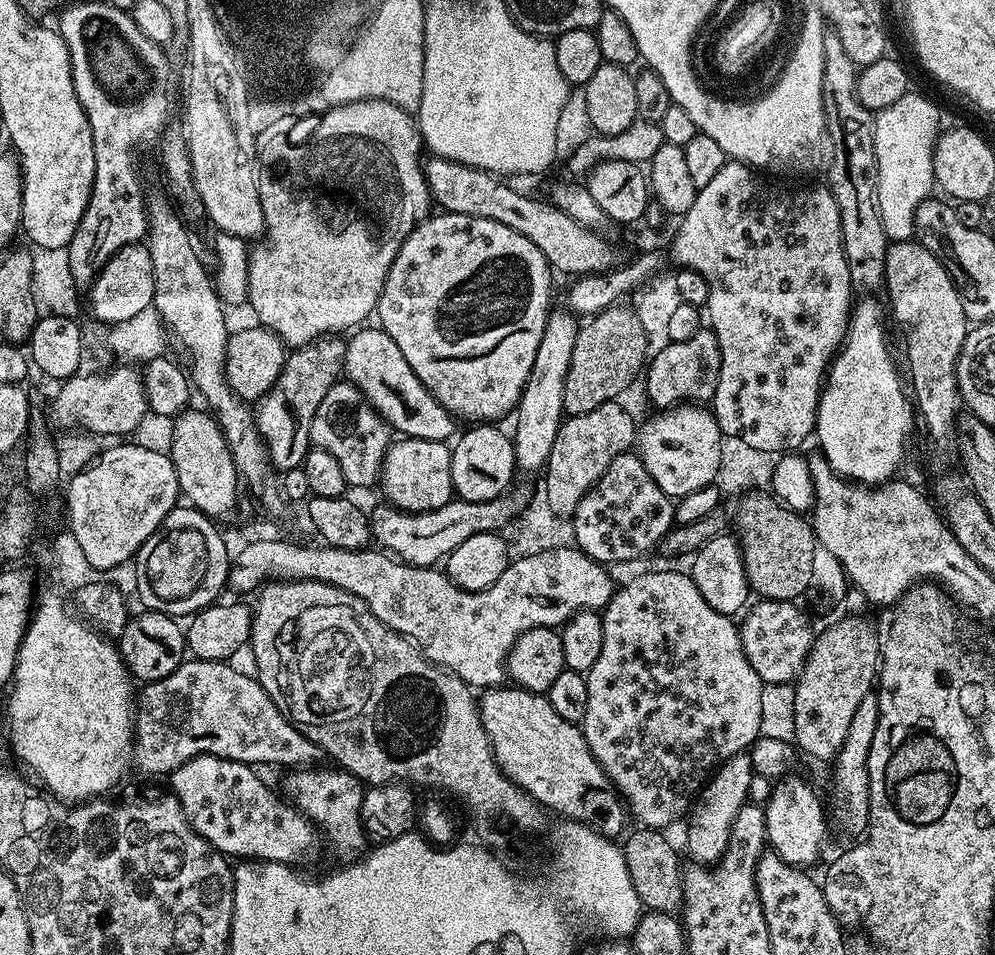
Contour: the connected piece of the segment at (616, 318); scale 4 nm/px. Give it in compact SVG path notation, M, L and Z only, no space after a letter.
M620 307L605 308L603 312L598 312L595 316L585 319L580 325L578 338L574 338L574 354L570 354L570 370L566 370L564 411L568 416L590 414L590 410L598 410L598 406L616 401L618 394L622 394L622 390L641 375L642 369L649 359L647 332L643 330L642 324L639 322L635 307Z

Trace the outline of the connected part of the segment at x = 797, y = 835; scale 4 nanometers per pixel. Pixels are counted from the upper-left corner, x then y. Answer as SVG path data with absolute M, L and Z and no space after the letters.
M789 774L779 781L780 784L768 796L768 804L763 805L764 810L764 830L767 843L771 851L777 852L787 864L797 866L809 866L820 856L820 847L824 844L824 835L828 832L826 820L826 808L820 805L820 800L816 797L816 792L804 780L799 780L796 774Z

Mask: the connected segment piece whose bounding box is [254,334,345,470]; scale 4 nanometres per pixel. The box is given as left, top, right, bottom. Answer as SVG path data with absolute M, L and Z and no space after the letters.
M329 334L287 353L284 369L271 390L255 405L256 428L266 434L268 453L277 469L299 468L312 444L310 426L326 390L341 379L344 370L345 341L339 335Z

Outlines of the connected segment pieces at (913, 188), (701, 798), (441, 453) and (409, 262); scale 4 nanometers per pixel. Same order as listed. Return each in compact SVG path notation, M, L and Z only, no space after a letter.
M910 90L894 106L875 113L872 122L876 155L876 209L889 241L913 239L914 214L921 200L933 195L932 154L938 137L940 112L932 100Z
M743 752L719 765L700 792L697 793L686 818L686 821L688 820L686 844L695 863L710 866L724 855L728 848L732 822L737 816L738 810L747 803L749 786L753 779L752 763L747 753Z
M400 438L388 445L388 453L384 456L384 465L380 467L380 478L378 488L384 491L384 496L389 505L393 508L401 508L403 512L429 512L438 510L438 506L446 506L454 499L454 489L452 487L452 450L445 441L442 440L413 440L411 438Z
M441 211L439 215L432 214L421 220L416 229L402 242L402 246L386 274L386 282L382 286L380 300L376 303L375 315L380 316L379 327L383 328L386 334L390 334L390 338L394 338L394 342L398 342L398 350L402 354L402 358L406 358L406 362L410 362L410 370L414 370L414 374L418 374L418 378L424 383L426 390L430 390L432 397L447 412L452 413L461 421L496 422L499 421L496 420L499 416L504 416L507 412L509 415L520 403L520 395L530 378L530 370L534 366L534 354L538 354L538 342L542 342L544 324L548 321L550 311L548 299L552 296L553 273L550 271L550 265L542 254L542 250L538 250L538 246L534 246L534 242L530 242L530 238L518 234L518 230L510 230L510 226L490 218L478 218L445 211Z

